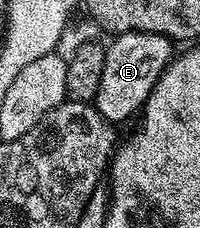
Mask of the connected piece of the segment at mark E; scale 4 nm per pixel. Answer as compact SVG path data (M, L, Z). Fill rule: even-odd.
M119 33L110 41L113 42L108 42L105 51L99 91L92 104L97 106L103 119L118 123L144 110L145 100L175 56L175 45L169 38L154 33Z

